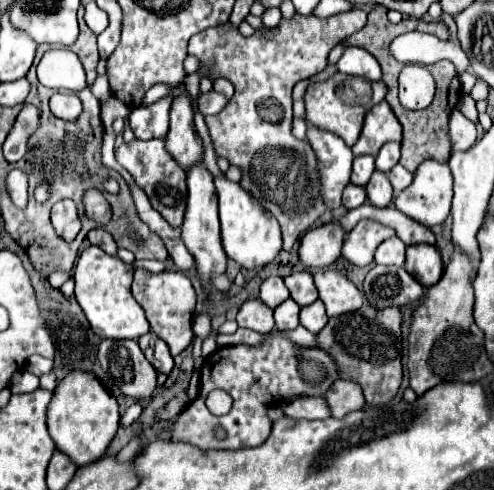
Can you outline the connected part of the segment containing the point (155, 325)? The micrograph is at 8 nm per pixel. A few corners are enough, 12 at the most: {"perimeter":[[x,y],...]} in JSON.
{"perimeter":[[136,268],[132,294],[174,356],[194,338],[184,274]]}

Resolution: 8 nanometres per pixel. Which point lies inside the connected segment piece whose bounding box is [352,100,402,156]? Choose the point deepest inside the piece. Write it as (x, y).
(380, 125)

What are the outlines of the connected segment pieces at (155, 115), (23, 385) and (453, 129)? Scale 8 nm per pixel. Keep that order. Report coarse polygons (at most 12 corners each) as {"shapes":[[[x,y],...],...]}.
{"shapes":[[[172,98],[134,108],[128,124],[138,140],[166,138]],[[18,370],[12,374],[12,394],[32,392],[40,386],[38,376]],[[452,114],[448,138],[452,152],[474,146],[476,126],[462,114]]]}

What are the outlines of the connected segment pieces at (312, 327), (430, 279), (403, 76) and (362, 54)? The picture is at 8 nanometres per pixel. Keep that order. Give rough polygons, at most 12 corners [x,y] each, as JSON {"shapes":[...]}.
{"shapes":[[[322,300],[304,306],[300,324],[314,334],[326,326]],[[408,246],[404,268],[424,288],[444,274],[436,246]],[[424,66],[400,72],[404,108],[428,108],[436,82]],[[348,46],[338,72],[380,80],[380,64],[364,48]]]}

